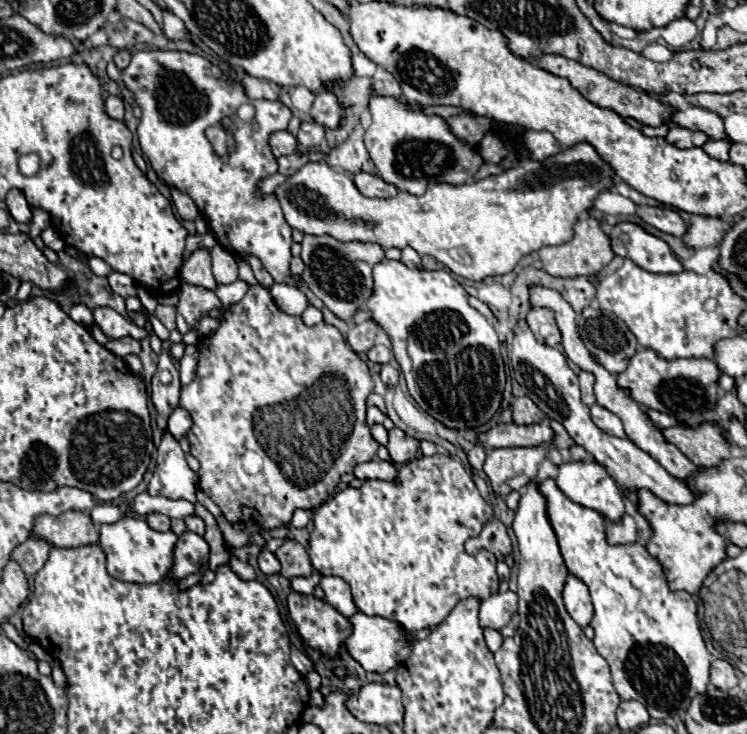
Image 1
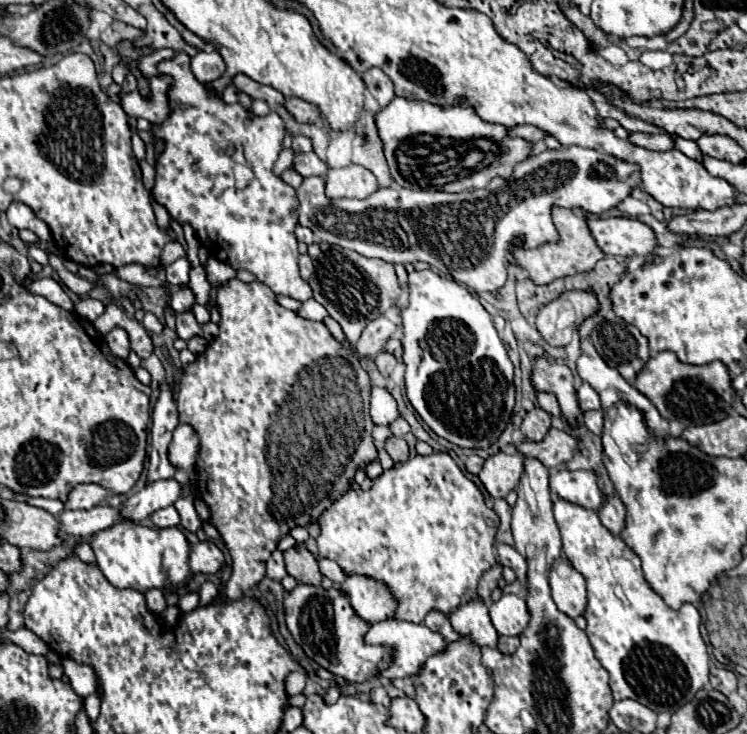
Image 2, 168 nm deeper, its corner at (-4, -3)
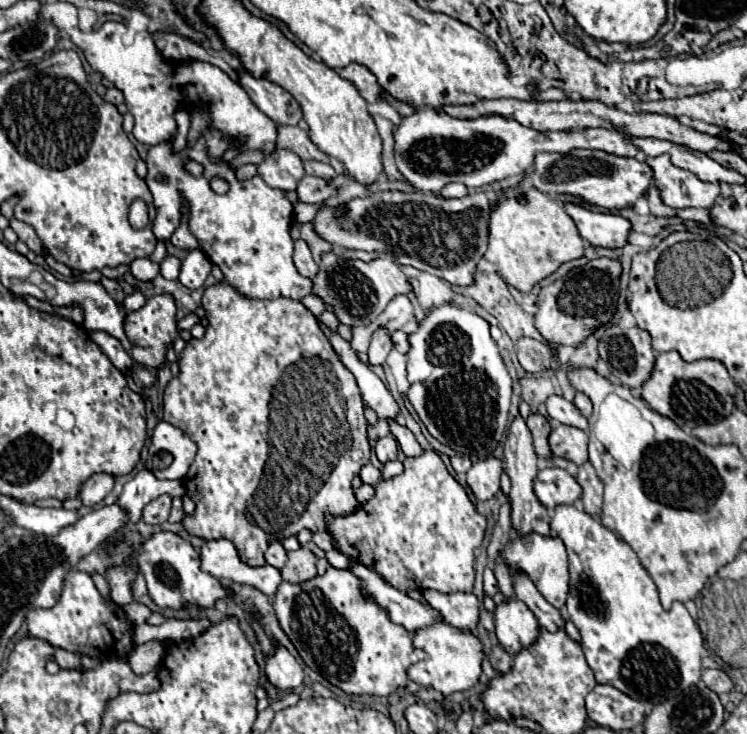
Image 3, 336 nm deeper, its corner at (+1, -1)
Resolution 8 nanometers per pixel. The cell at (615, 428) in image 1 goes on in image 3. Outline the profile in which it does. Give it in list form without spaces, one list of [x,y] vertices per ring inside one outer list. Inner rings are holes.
[[[557,395],[549,397],[547,399],[547,411],[553,419],[557,419],[563,425],[571,425],[571,427],[577,427],[581,431],[585,431],[589,427],[587,417],[583,417],[581,411],[571,401],[567,401],[563,397],[557,397]]]

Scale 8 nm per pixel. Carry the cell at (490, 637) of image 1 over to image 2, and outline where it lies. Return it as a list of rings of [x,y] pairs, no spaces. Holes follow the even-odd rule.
[[[474,597],[472,601],[454,609],[448,619],[456,633],[470,637],[478,645],[496,647],[498,631],[494,631],[494,625],[488,615],[488,605],[480,597]]]

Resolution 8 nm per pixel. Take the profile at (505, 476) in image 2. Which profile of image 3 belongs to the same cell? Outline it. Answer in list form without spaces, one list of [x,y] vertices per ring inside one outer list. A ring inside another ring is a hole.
[[[497,457],[481,459],[467,471],[467,485],[475,493],[477,501],[487,501],[499,491],[501,473],[503,473],[503,461]]]

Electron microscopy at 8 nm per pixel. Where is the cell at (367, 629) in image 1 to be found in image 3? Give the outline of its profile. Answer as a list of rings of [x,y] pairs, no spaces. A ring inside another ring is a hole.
[[[437,623],[429,625],[425,629],[417,629],[413,635],[413,647],[423,649],[427,653],[427,659],[413,663],[407,669],[407,677],[423,687],[433,687],[435,691],[443,693],[445,697],[455,693],[455,691],[465,691],[471,689],[473,685],[479,683],[481,677],[481,643],[473,633],[463,633],[447,623]]]

